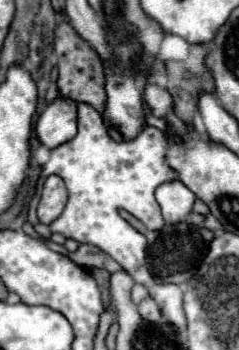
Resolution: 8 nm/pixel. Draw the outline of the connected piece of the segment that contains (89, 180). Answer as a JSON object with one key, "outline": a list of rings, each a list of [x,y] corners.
{"outline":[[[78,104],[78,134],[52,150],[50,160],[44,164],[40,180],[56,174],[68,188],[68,202],[64,212],[50,224],[52,232],[60,232],[78,244],[98,246],[102,252],[112,256],[132,278],[148,290],[148,296],[160,306],[178,332],[186,330],[186,316],[182,310],[182,290],[176,284],[158,284],[146,266],[146,236],[134,230],[122,216],[120,210],[136,216],[148,230],[160,230],[164,218],[154,198],[154,190],[178,178],[178,172],[166,164],[166,150],[170,142],[162,130],[144,126],[134,140],[114,142],[108,136],[106,124],[94,108]]]}

